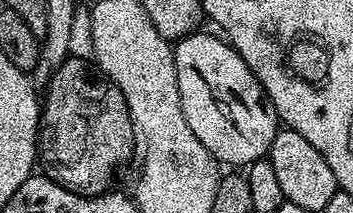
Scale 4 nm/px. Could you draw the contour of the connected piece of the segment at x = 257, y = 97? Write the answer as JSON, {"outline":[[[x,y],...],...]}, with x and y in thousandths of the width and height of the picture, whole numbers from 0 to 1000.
{"outline":[[[555,150],[527,160],[493,202],[496,315],[501,319],[501,432],[513,432],[513,526],[524,526],[524,563],[535,563],[535,601],[547,601],[547,638],[592,695],[612,761],[654,779],[697,789],[731,742],[765,728],[768,681],[782,629],[796,606],[796,577],[773,488],[745,427],[745,399],[728,357],[683,282],[683,263],[652,197],[635,188],[618,155],[575,160]]]}

